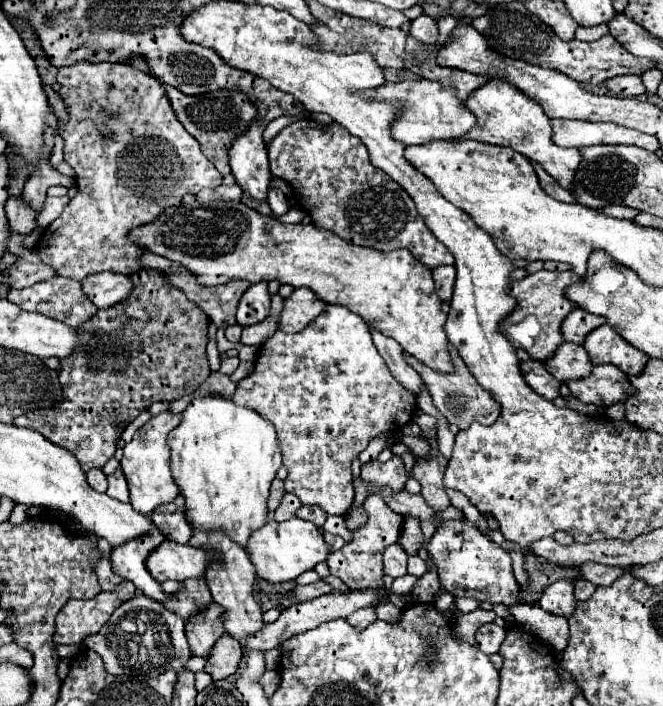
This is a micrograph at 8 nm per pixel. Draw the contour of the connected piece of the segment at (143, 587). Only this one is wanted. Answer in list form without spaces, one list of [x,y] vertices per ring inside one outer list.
[[[155,529],[155,533],[147,533],[147,537],[141,537],[139,541],[129,541],[127,545],[119,545],[119,549],[113,547],[109,557],[113,573],[131,581],[143,595],[153,597],[157,601],[165,601],[167,595],[161,591],[161,585],[145,569],[145,559],[163,541],[165,535],[159,533],[159,529]]]

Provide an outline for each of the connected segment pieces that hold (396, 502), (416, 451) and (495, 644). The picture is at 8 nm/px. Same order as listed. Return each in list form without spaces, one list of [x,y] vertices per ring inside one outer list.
[[[381,487],[381,493],[383,493],[383,499],[387,501],[387,505],[395,513],[403,515],[405,519],[407,517],[415,517],[419,521],[427,521],[427,519],[435,517],[435,511],[425,503],[425,499],[421,495],[411,495],[405,489],[395,493],[395,491],[387,489],[387,487]]]
[[[403,436],[400,440],[414,455],[427,459],[429,457],[430,445],[423,437]]]
[[[487,623],[487,625],[483,625],[483,627],[477,631],[477,635],[475,635],[475,645],[477,645],[477,649],[481,649],[483,653],[493,655],[493,653],[499,651],[503,639],[505,639],[505,629],[499,627],[499,625],[495,625],[495,623]]]

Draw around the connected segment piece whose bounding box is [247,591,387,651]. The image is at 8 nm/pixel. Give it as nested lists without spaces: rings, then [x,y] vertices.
[[[335,591],[335,593],[329,593],[329,595],[321,595],[317,599],[299,603],[295,607],[289,607],[289,609],[281,611],[281,615],[279,615],[279,619],[275,623],[265,625],[265,629],[261,629],[259,633],[253,633],[251,637],[247,637],[247,649],[251,649],[251,651],[269,651],[269,649],[275,649],[275,647],[279,647],[285,639],[289,639],[295,633],[309,631],[313,627],[319,627],[319,623],[325,623],[325,621],[331,621],[331,619],[347,617],[355,609],[375,605],[375,601],[377,601],[379,595],[387,597],[387,591],[383,591],[383,593],[377,593],[377,591],[351,591],[349,595],[341,595],[339,591]]]

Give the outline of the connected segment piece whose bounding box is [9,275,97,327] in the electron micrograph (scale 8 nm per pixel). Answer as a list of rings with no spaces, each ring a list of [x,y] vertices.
[[[51,277],[47,281],[39,281],[27,289],[11,289],[9,293],[9,301],[19,305],[25,311],[37,311],[43,313],[45,317],[53,317],[57,321],[63,321],[65,325],[77,327],[81,323],[85,323],[87,319],[91,319],[97,311],[97,305],[93,305],[81,291],[81,283],[75,279],[67,279],[67,277]]]

